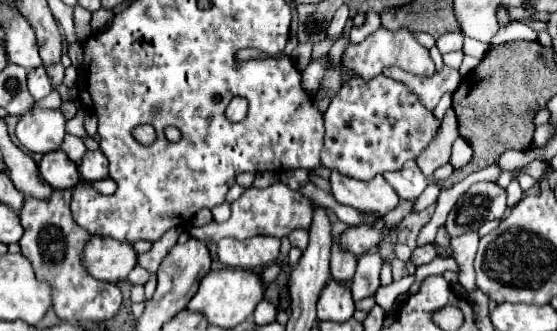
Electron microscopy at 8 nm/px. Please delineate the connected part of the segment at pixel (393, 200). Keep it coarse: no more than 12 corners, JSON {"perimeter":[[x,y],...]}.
{"perimeter":[[336,175],[334,199],[384,217],[400,203],[382,175],[368,183]]}

